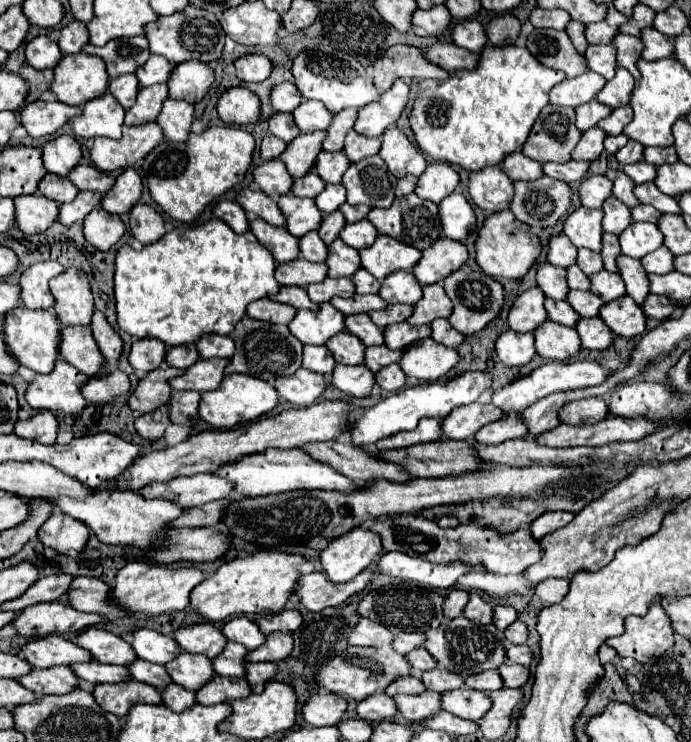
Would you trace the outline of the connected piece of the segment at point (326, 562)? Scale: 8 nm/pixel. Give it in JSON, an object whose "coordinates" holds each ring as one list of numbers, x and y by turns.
{"coordinates":[[354,527,352,531,332,539,320,553,322,571,334,583,350,581,368,565,372,565,380,551,382,543,374,531]]}

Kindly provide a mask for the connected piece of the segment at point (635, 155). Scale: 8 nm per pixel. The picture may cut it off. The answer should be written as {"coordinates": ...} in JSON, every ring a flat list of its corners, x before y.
{"coordinates":[[630,139,622,149,618,149,616,159,618,159,618,163,620,163,620,165,636,163,636,161,640,161,640,159,642,159,642,151,644,151,644,147,642,147,640,143,636,143,636,141,632,141,632,139]]}

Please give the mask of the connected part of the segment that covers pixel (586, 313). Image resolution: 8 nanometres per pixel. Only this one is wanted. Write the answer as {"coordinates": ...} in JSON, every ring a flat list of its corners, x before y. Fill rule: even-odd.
{"coordinates":[[568,291,568,299,566,299,572,309,580,315,580,317,596,317,598,309,604,305,602,299,598,299,598,295,590,293,590,291]]}

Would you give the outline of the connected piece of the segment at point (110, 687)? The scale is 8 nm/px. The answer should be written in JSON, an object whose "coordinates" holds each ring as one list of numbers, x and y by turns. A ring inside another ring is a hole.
{"coordinates":[[134,679,122,683,98,683,94,685,92,695,104,711,118,717,126,715,128,707,134,703,160,703,158,689]]}

